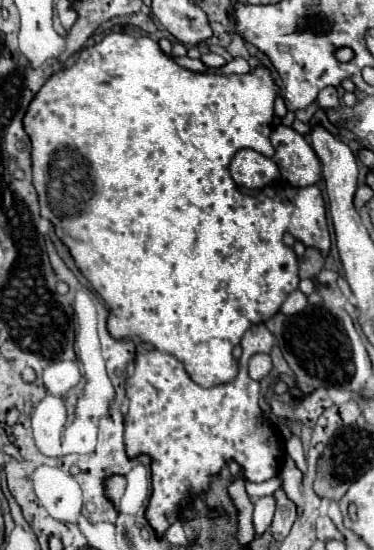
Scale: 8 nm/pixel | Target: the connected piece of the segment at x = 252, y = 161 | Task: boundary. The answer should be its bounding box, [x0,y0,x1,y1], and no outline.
[229,149,280,189]

